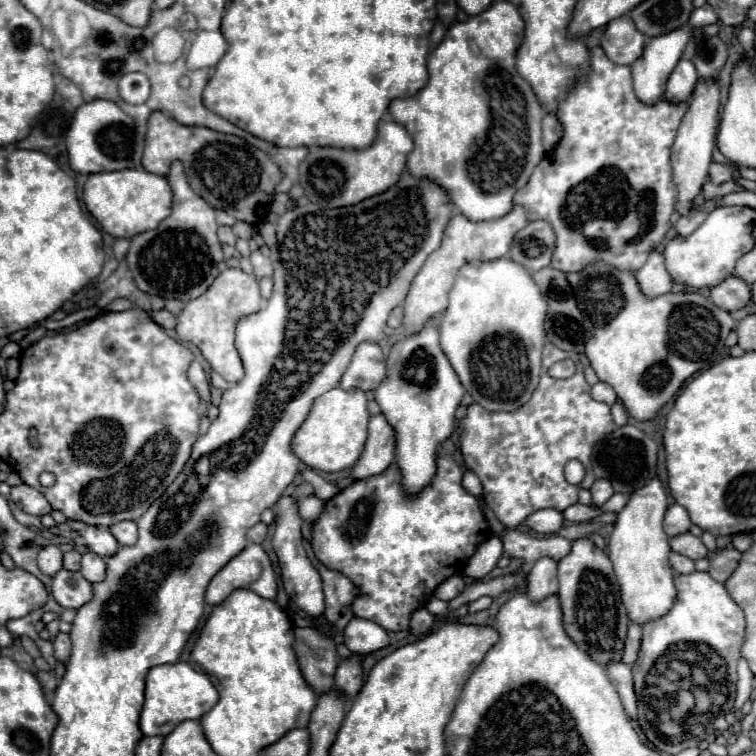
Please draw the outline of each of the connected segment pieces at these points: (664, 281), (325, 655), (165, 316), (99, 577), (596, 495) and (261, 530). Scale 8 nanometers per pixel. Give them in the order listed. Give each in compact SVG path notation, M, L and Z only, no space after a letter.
M650 252L648 262L636 272L638 286L644 296L648 298L658 298L662 294L668 294L672 288L672 280L664 268L664 260L660 252Z
M294 628L294 652L302 676L316 696L330 692L338 668L334 640L318 634L314 628Z
M158 310L158 312L154 312L154 314L152 314L152 320L154 320L156 324L160 324L162 328L174 328L174 324L176 324L176 316L174 316L172 312L168 312L168 310Z
M86 552L86 554L82 554L80 572L88 582L102 582L106 576L106 564L98 554Z
M596 480L596 482L592 484L590 492L592 492L592 502L594 502L596 506L606 504L608 498L614 494L614 490L610 488L610 482L608 482L608 480Z
M260 522L260 524L256 524L256 526L252 526L252 528L248 530L248 540L254 542L254 544L260 544L260 542L264 540L266 532L268 532L268 526L266 526L264 522Z

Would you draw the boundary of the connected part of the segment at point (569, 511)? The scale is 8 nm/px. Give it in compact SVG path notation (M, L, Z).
M572 504L572 506L566 508L562 514L564 514L566 520L574 520L574 522L588 522L588 520L600 516L602 510L600 510L600 508L592 508L592 506L584 506L584 504Z

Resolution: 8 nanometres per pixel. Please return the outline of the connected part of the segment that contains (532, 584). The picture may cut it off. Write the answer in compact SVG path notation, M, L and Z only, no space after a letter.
M540 558L532 572L528 574L528 584L526 584L526 596L532 602L542 602L548 596L554 596L558 592L558 580L556 580L556 562L550 558Z

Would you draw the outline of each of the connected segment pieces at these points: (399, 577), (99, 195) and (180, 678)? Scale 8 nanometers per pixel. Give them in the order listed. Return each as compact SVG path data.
M438 456L436 478L416 498L404 496L400 486L400 472L398 468L390 466L380 476L352 482L324 504L324 512L312 524L312 548L316 558L326 568L348 574L352 584L362 592L352 602L354 616L374 620L388 632L408 630L412 612L430 600L434 588L442 580L462 572L476 546L490 538L492 532L478 500L462 488L460 480L462 470L458 464L450 456Z
M126 170L126 172L98 172L84 184L84 204L94 220L114 238L134 238L170 216L172 192L164 176L150 174L146 170Z
M186 662L154 666L146 678L146 702L140 714L140 730L144 736L168 736L182 720L198 720L218 702L218 692L210 678L196 672Z

